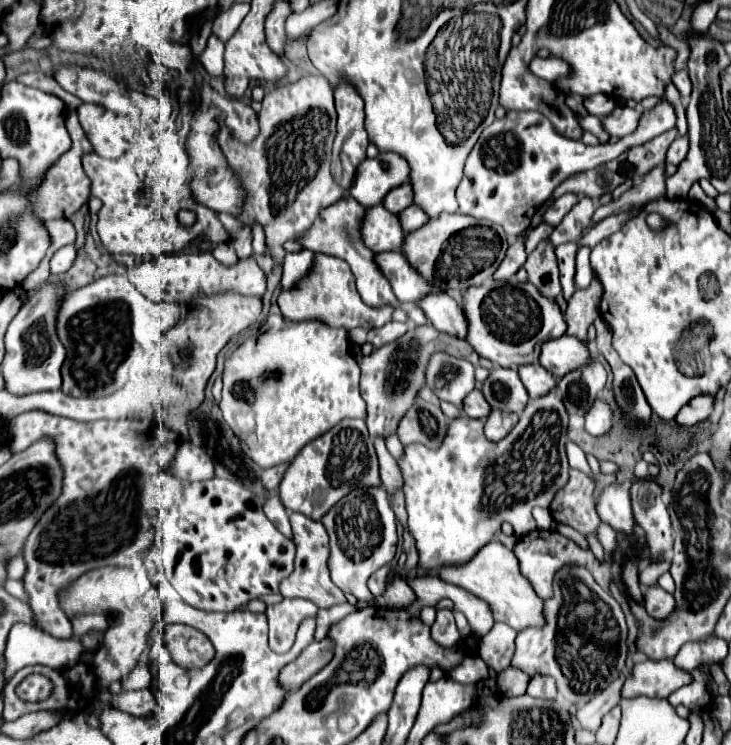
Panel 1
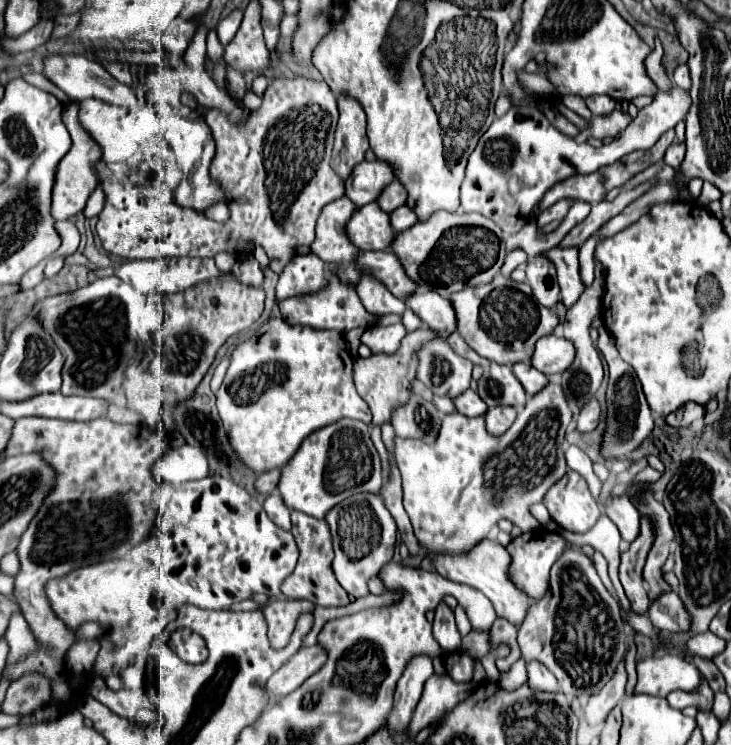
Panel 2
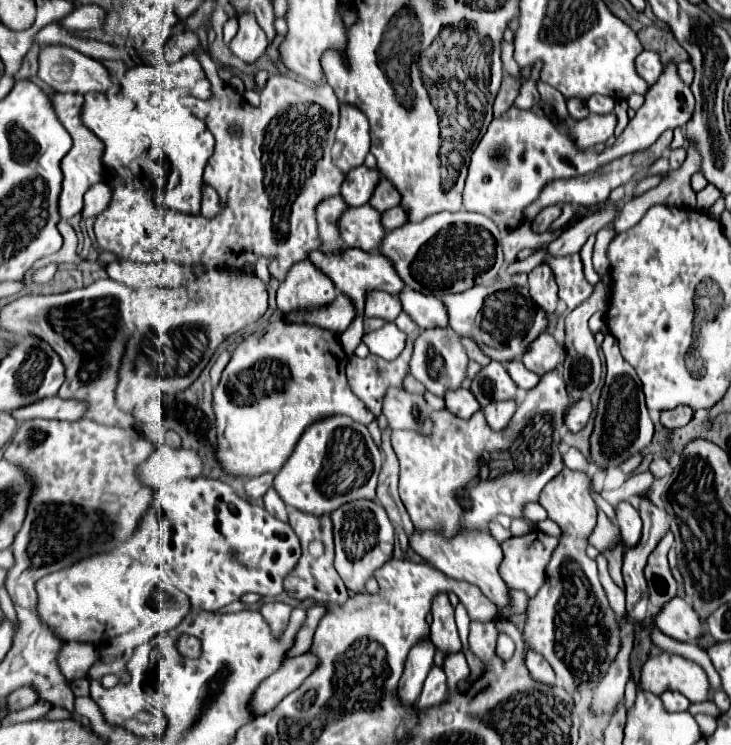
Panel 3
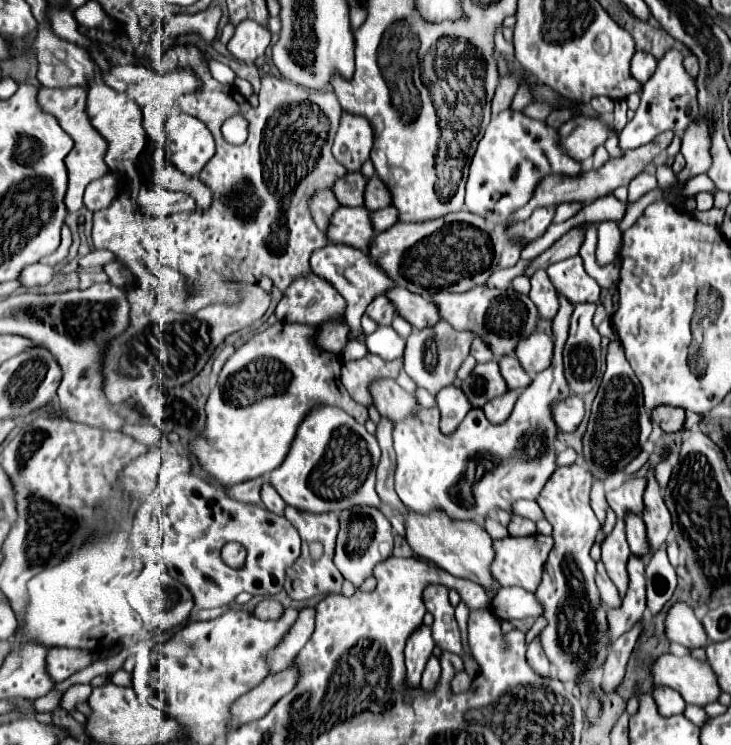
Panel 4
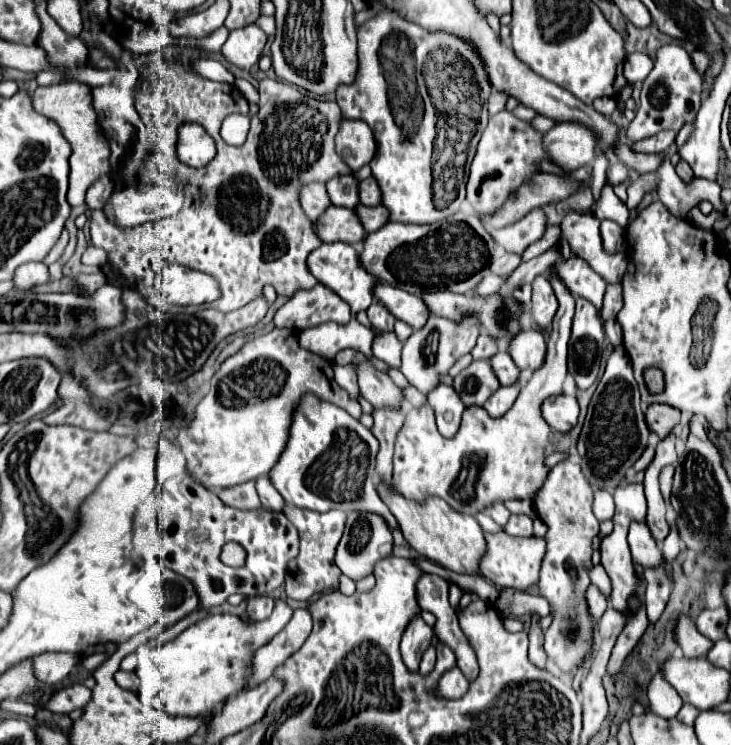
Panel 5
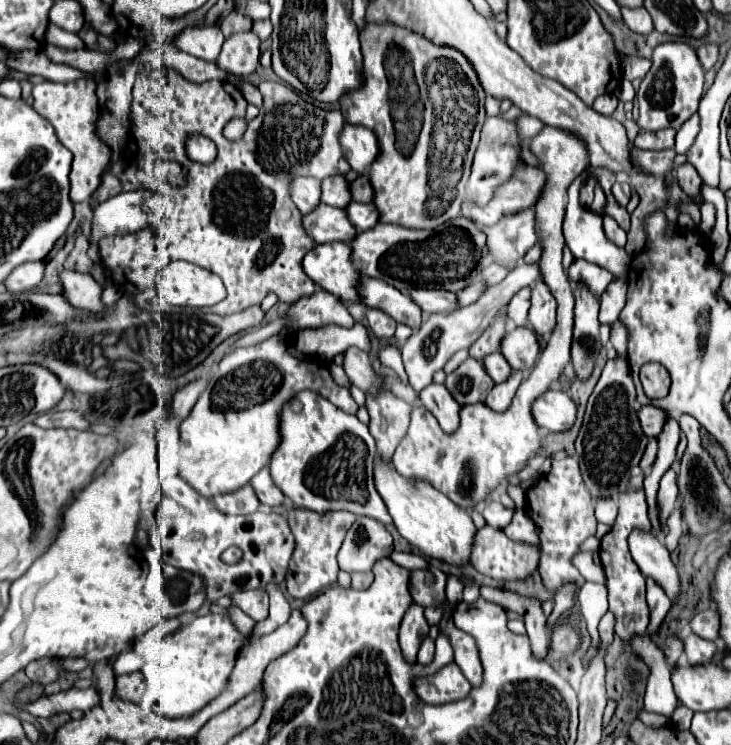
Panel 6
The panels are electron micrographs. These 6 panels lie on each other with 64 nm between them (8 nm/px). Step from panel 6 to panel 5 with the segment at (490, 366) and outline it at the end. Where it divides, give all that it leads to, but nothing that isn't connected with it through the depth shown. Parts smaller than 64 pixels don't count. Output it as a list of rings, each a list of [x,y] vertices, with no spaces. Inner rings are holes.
[[[498,352],[496,356],[492,356],[490,360],[498,380],[502,386],[508,386],[508,384],[516,384],[516,380],[520,378],[520,370],[516,368],[514,360],[508,356],[508,352]]]

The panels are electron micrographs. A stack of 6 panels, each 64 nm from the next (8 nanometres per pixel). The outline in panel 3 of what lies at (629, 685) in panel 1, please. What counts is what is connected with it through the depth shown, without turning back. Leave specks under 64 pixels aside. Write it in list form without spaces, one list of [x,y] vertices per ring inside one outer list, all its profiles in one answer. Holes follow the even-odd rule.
[[[662,652],[644,662],[640,672],[640,690],[662,696],[668,690],[682,692],[690,702],[710,700],[710,684],[706,672],[676,654]]]

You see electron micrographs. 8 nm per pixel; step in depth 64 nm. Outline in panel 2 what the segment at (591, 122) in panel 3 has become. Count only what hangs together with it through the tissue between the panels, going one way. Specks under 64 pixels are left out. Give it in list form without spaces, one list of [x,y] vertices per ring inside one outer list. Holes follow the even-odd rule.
[[[614,110],[608,116],[592,116],[592,126],[590,126],[590,136],[594,138],[614,138],[618,136],[624,128],[628,128],[628,124],[632,122],[632,116],[628,112],[622,110]]]

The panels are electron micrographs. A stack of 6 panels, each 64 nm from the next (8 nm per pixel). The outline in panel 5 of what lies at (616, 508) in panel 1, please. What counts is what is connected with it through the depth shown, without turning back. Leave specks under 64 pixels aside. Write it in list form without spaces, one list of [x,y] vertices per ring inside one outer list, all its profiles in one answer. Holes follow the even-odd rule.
[[[632,522],[630,532],[628,532],[628,544],[632,550],[632,560],[644,568],[656,568],[658,564],[664,562],[662,550],[652,538],[650,530],[646,524]]]

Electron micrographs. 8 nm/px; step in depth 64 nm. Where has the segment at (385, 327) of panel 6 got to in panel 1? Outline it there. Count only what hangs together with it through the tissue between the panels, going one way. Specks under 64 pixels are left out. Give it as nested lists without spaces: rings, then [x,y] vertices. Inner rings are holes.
[[[344,196],[342,200],[338,200],[336,204],[324,208],[320,212],[320,216],[314,220],[312,228],[308,232],[304,232],[304,236],[300,236],[300,240],[296,240],[300,246],[312,250],[312,252],[324,252],[324,254],[332,254],[338,258],[344,258],[354,276],[356,276],[356,286],[358,292],[362,296],[362,300],[368,306],[382,306],[382,304],[392,304],[398,306],[398,300],[392,292],[392,286],[388,284],[388,278],[382,274],[382,270],[378,268],[376,260],[374,260],[374,252],[364,244],[362,236],[360,236],[360,222],[364,216],[366,208],[356,204],[356,200],[352,200],[352,196]]]

